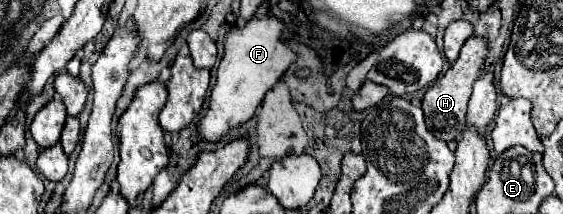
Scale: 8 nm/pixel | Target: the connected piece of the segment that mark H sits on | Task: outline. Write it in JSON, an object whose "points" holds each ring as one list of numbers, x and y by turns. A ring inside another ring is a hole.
{"points":[[471,36,467,38,467,42,461,48,459,58,451,64,451,68,439,78,435,80,429,90,423,96,423,112,425,112,425,122,427,128,441,140,449,142,449,140,459,140,463,130,467,128,465,122,465,114,467,114,467,102,471,98,471,90,475,84,475,78,479,78,479,70,483,70,485,58,489,52,489,42,483,36]]}

